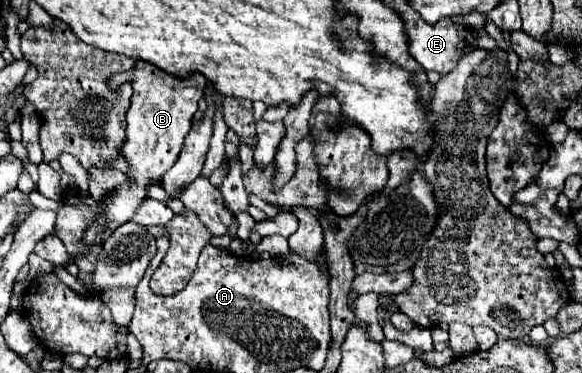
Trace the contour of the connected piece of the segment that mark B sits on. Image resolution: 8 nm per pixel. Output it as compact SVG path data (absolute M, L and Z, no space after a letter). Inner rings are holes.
M141 60L135 62L133 70L129 72L129 80L133 82L133 100L127 110L127 128L125 140L121 144L121 154L127 162L127 178L129 184L115 186L109 196L103 200L105 204L105 230L97 234L93 246L97 246L97 256L103 248L103 242L119 228L121 224L129 222L135 214L135 208L149 198L147 188L161 180L167 168L179 158L179 148L183 148L183 138L191 130L193 116L197 112L197 102L205 94L205 78L201 74L193 74L185 80L171 76L157 66L149 66Z

